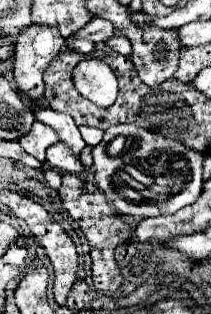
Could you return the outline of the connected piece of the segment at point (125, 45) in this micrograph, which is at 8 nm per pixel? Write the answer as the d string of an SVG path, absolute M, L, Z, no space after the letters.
M115 35L115 37L111 37L111 39L107 41L107 45L109 45L111 49L115 49L117 53L121 53L121 55L131 55L131 41L129 41L127 37Z

